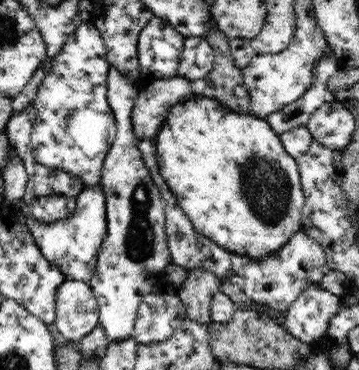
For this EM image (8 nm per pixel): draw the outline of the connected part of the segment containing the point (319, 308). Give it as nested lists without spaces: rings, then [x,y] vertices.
[[[311,283],[285,313],[283,324],[301,341],[315,345],[325,338],[329,320],[339,311],[340,298]]]

